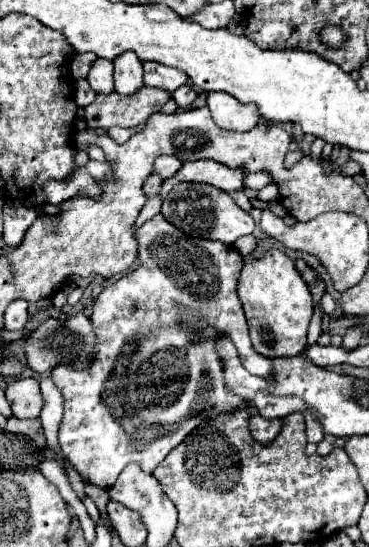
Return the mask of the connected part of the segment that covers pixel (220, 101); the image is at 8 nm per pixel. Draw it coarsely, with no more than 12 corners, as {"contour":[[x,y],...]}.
{"contour":[[210,93],[208,109],[222,129],[248,131],[260,121],[252,105]]}

